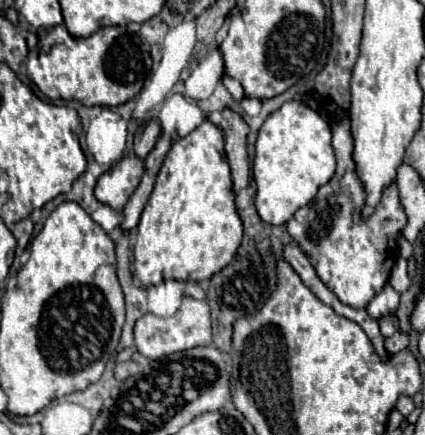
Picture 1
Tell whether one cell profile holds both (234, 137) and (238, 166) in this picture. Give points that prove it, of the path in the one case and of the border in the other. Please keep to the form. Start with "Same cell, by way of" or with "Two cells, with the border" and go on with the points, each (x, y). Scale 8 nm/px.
Same cell, by way of (237, 152)

